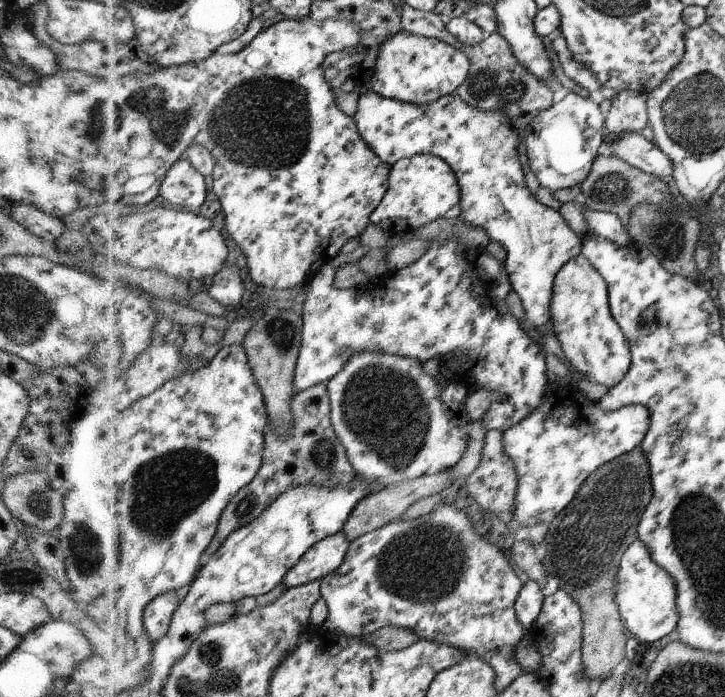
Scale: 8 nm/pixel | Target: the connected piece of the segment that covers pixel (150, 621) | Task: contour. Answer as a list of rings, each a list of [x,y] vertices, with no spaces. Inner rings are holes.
[[[166,592],[164,596],[154,600],[146,610],[146,630],[149,631],[150,640],[156,645],[170,634],[174,616],[180,608],[178,592]]]

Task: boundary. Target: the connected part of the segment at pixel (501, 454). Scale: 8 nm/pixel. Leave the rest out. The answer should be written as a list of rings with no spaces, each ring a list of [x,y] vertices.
[[[494,429],[486,432],[484,448],[480,452],[480,464],[469,475],[466,483],[475,504],[480,504],[486,512],[492,512],[503,519],[510,519],[512,512],[514,512],[514,504],[516,504],[514,500],[516,500],[518,480],[514,464],[508,458],[508,454],[504,452],[502,434],[502,431]]]

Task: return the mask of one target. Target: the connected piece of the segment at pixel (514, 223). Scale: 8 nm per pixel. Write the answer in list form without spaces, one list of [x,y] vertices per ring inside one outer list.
[[[371,90],[359,97],[354,122],[357,123],[361,138],[382,162],[393,166],[396,162],[414,157],[416,154],[434,154],[449,164],[457,176],[460,187],[461,220],[471,226],[484,228],[486,234],[490,236],[490,241],[500,242],[506,248],[504,266],[510,276],[510,283],[513,284],[513,292],[518,294],[522,302],[526,322],[534,326],[541,335],[556,334],[550,318],[554,281],[566,262],[581,254],[581,239],[565,222],[560,212],[537,202],[535,196],[526,188],[517,150],[518,134],[510,124],[506,112],[474,108],[461,100],[457,93],[442,96],[440,100],[422,106],[384,98]]]

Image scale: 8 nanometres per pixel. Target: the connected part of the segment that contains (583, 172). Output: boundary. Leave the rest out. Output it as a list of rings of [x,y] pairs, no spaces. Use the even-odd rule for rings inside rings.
[[[567,94],[560,102],[540,112],[523,133],[530,170],[543,188],[554,193],[581,186],[589,177],[596,150],[602,144],[604,116],[600,106],[589,96]]]

